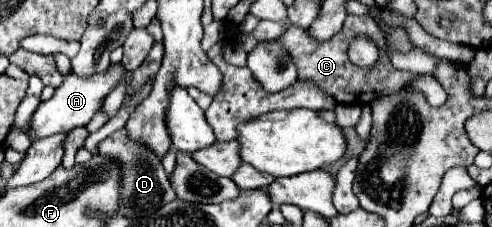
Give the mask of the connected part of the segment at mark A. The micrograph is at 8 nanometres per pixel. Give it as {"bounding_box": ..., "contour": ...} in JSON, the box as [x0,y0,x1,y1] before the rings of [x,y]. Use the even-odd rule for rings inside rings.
{"bounding_box":[28,64,124,140],"contour":[[[120,64],[110,66],[106,74],[94,74],[92,78],[78,78],[78,76],[68,76],[64,80],[64,84],[60,88],[56,88],[54,96],[46,102],[40,102],[40,106],[36,108],[36,112],[32,114],[32,120],[28,124],[28,138],[32,140],[40,140],[40,138],[48,138],[52,134],[62,134],[68,130],[74,130],[76,126],[84,126],[88,124],[94,114],[102,108],[102,100],[114,90],[114,86],[120,82],[124,74],[124,68]]]}

